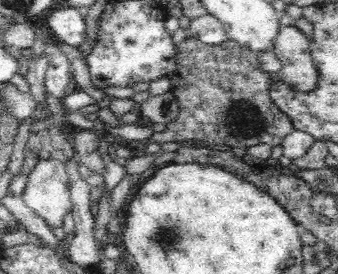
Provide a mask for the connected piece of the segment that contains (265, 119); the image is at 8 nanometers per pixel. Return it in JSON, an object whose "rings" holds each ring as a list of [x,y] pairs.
{"rings":[[[190,37],[177,47],[177,69],[169,79],[172,96],[180,107],[178,118],[162,133],[154,133],[142,143],[128,144],[130,148],[143,147],[148,140],[151,143],[201,140],[246,149],[262,143],[276,147],[295,130],[289,115],[271,99],[273,82],[270,73],[261,69],[256,54],[230,39],[211,46]]]}

